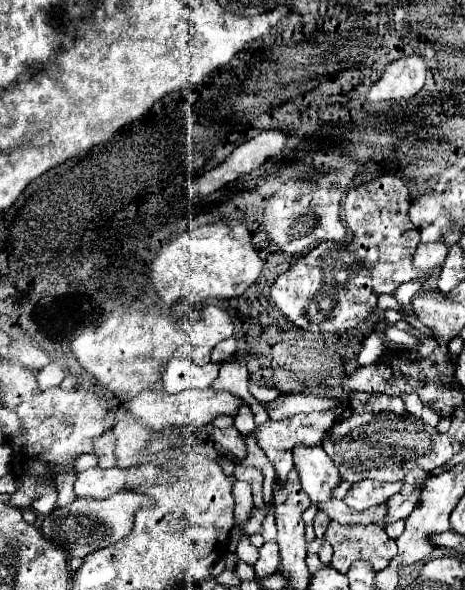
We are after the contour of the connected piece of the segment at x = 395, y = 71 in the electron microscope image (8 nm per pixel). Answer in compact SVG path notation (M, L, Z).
M407 55L387 65L381 79L367 93L367 103L375 101L403 101L415 97L425 83L425 61L419 55Z

